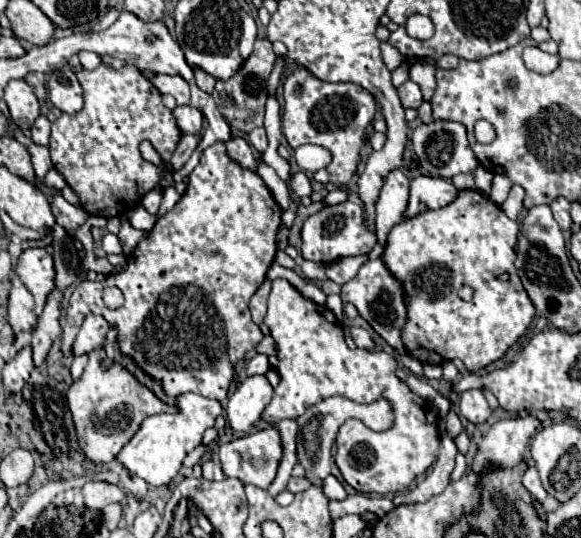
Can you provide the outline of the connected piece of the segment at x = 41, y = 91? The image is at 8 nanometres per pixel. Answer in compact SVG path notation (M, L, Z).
M28 73L28 75L24 77L24 81L34 89L36 97L38 97L40 101L46 99L46 75L44 75L44 73Z

